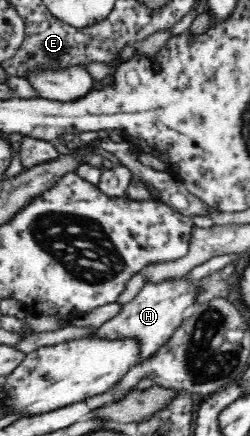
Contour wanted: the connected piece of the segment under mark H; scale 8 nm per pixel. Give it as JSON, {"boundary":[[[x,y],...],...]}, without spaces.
{"boundary":[[[188,275],[146,283],[141,289],[136,298],[125,304],[121,313],[104,322],[95,335],[110,339],[138,337],[138,343],[142,343],[140,359],[144,362],[174,334],[183,323],[184,310],[196,304],[203,290],[200,288],[200,281],[190,279]]]}

